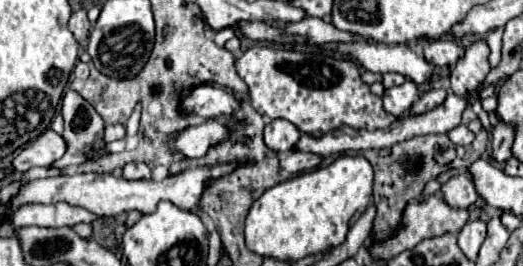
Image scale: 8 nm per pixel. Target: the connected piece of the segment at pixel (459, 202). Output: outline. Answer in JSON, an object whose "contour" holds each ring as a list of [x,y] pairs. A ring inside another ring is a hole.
{"contour":[[[461,172],[441,184],[441,198],[451,208],[467,208],[477,200],[477,192],[473,190],[473,182],[469,182],[469,174]]]}

